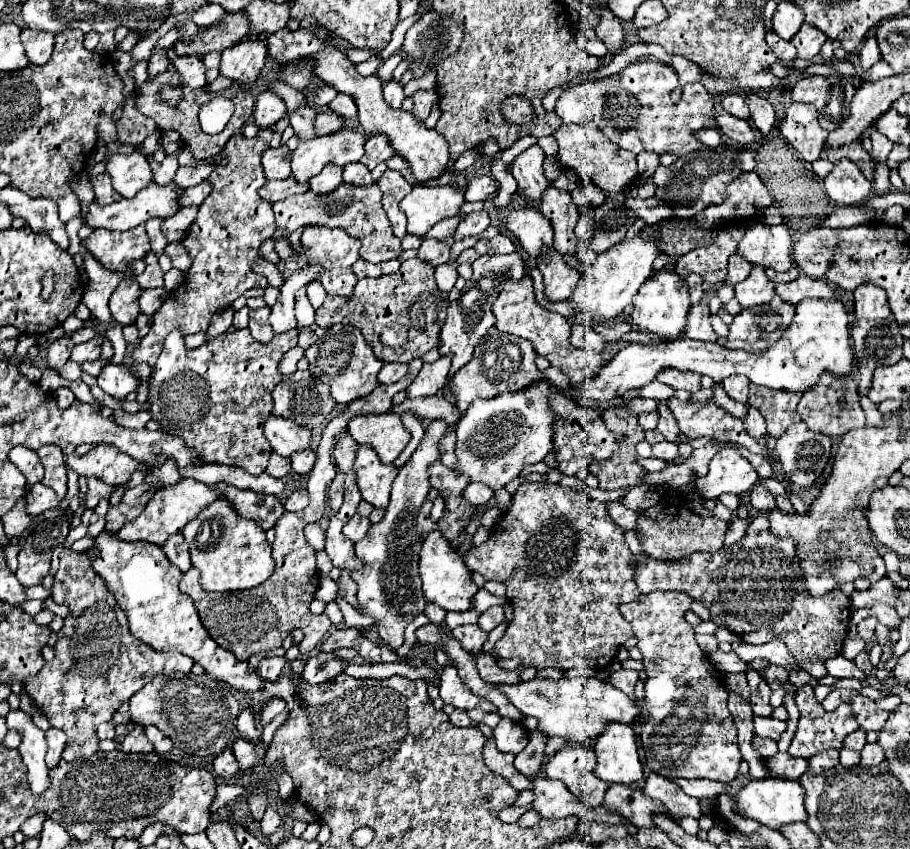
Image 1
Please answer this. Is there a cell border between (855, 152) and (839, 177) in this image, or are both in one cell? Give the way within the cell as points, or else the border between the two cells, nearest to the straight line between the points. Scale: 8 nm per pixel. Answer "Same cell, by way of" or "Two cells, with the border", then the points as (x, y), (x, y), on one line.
Two cells, with the border (835, 164), (839, 163), (840, 160), (850, 159), (859, 167), (863, 175), (872, 182)

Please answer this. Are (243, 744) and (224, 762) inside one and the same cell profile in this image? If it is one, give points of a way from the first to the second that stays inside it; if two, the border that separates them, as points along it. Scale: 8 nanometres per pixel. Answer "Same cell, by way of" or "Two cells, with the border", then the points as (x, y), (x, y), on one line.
Two cells, with the border (231, 748), (233, 750), (233, 753), (235, 754), (236, 760), (239, 762), (240, 770), (242, 770), (243, 774)

